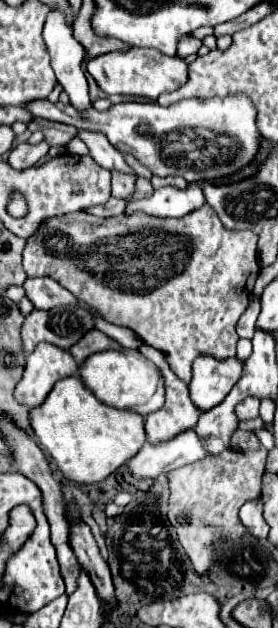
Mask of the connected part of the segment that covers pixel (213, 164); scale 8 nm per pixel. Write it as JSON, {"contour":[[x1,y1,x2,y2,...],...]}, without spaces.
{"contour":[[232,94,224,98,208,98,208,100,180,100,170,106,160,106,156,102,122,102,114,104,106,112,98,112,94,108,88,108,84,112,78,112,72,104,62,104,62,102,28,102,24,106,36,120,52,120,52,122,62,122,70,124,78,130,92,130,100,132,112,142,114,148,120,152,128,152,136,156,146,168,152,170,152,174,158,176,182,176,186,182,204,182,204,180,218,180,218,178,228,178,236,172,240,172,244,166,252,164,258,156,260,150,260,132,256,126,256,106,252,106,252,100,246,94]]}

